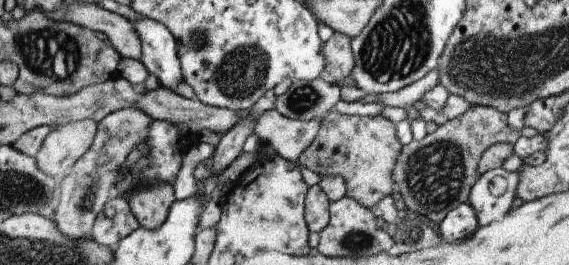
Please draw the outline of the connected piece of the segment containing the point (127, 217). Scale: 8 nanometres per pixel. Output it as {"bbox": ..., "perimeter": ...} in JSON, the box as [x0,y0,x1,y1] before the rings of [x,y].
{"bbox":[92,197,142,249],"perimeter":[[[126,197],[110,199],[100,211],[96,225],[92,229],[92,239],[104,247],[118,249],[120,241],[132,235],[136,229],[142,229],[138,219],[132,213],[130,201]]]}

